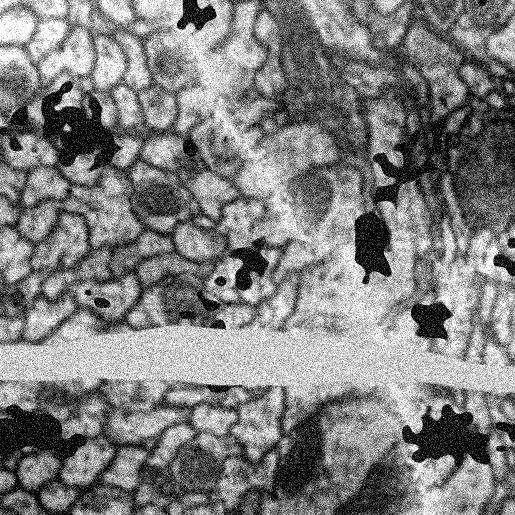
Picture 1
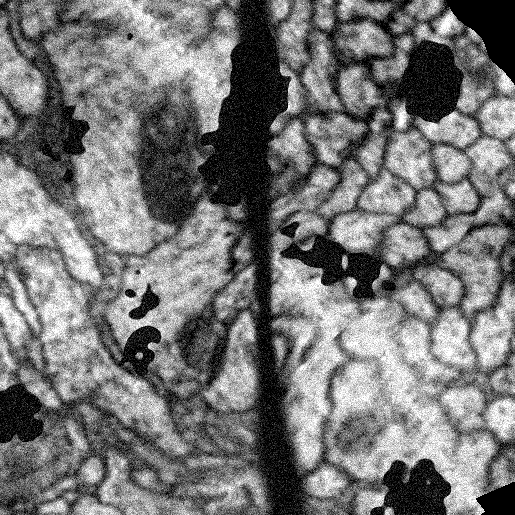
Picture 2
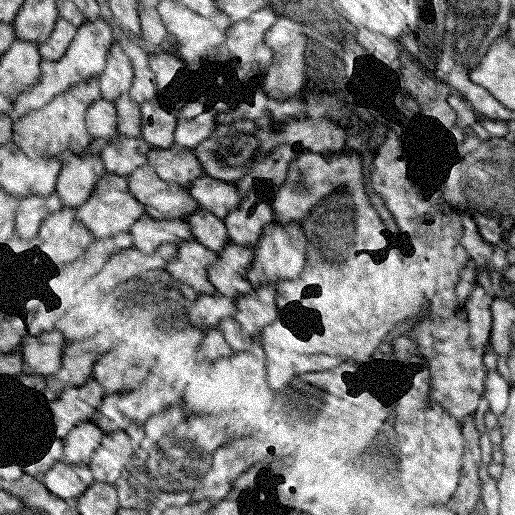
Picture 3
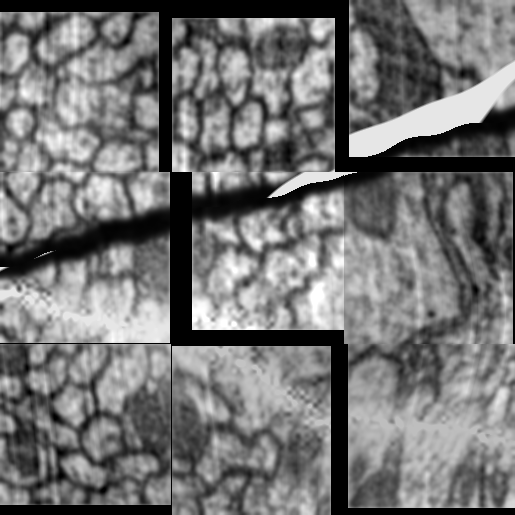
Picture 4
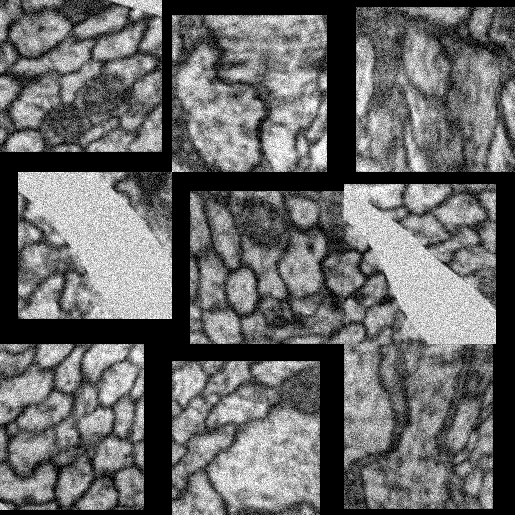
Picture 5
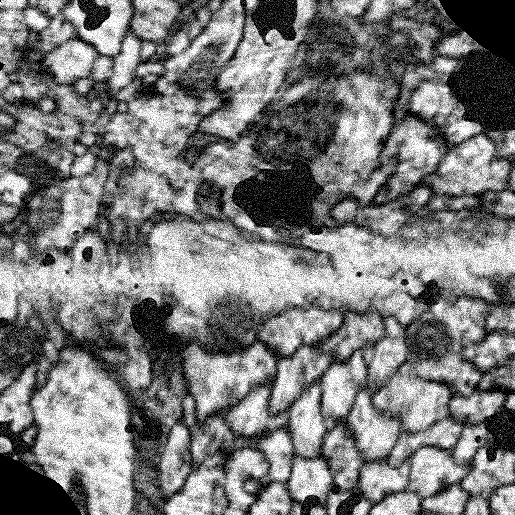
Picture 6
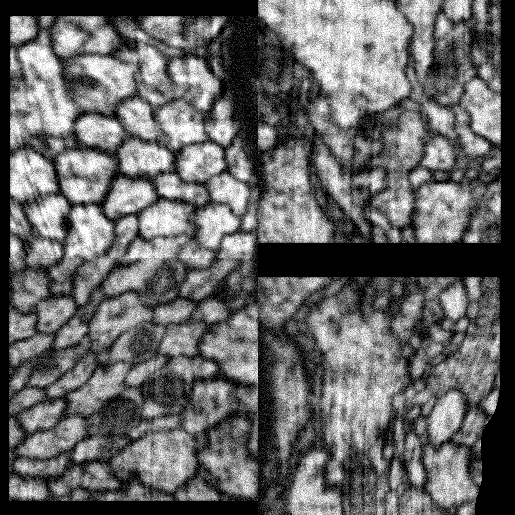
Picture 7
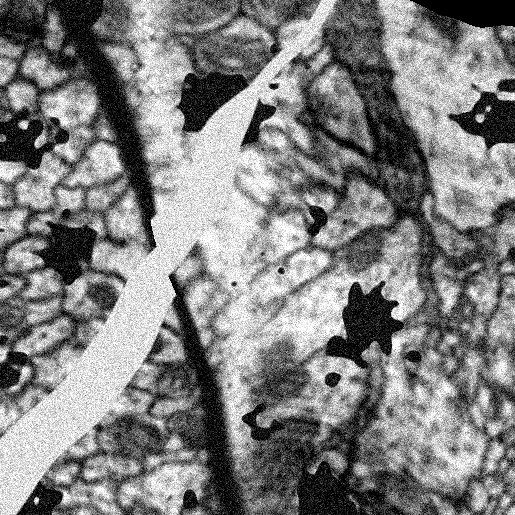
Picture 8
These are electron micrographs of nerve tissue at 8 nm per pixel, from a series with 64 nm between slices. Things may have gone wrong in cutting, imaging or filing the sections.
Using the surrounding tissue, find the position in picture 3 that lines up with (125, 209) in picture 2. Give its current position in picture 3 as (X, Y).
(344, 405)

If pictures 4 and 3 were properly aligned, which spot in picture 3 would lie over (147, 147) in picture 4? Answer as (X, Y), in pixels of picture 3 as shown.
(102, 150)

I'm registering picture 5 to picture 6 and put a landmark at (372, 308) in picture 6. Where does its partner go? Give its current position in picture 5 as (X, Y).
(185, 440)

